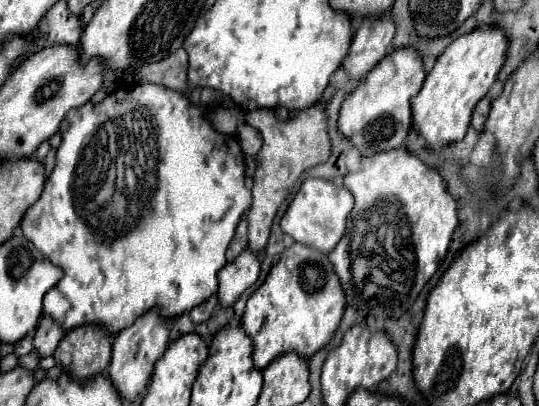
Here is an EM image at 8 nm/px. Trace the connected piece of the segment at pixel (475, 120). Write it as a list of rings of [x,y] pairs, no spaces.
[[[483,98],[483,100],[475,106],[475,110],[473,110],[471,126],[473,126],[477,132],[483,130],[483,124],[485,124],[485,120],[487,120],[487,116],[489,116],[489,106],[491,106],[491,100],[489,100],[489,98]]]

